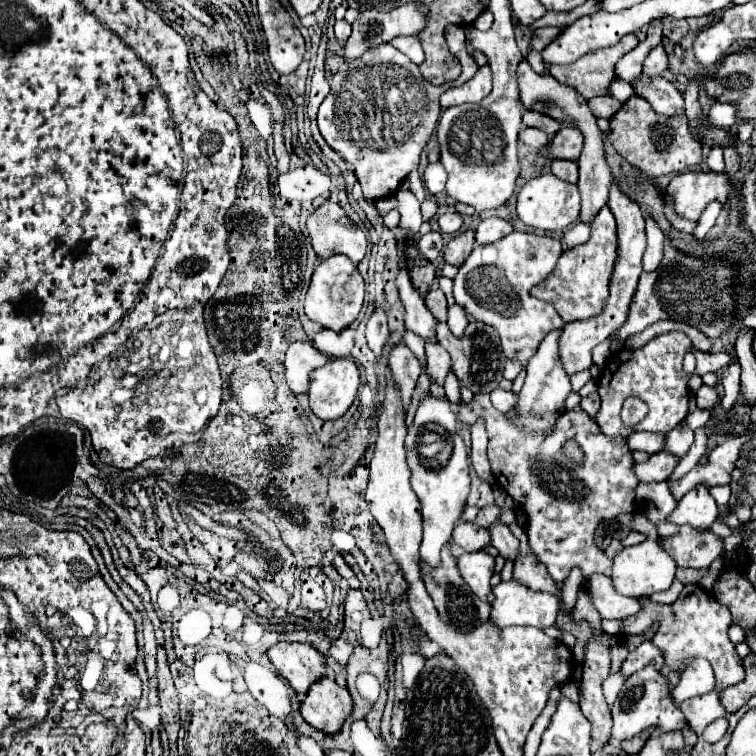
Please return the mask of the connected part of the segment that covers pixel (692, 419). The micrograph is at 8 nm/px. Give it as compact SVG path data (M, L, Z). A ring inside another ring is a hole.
M696 407L696 409L686 417L686 423L688 423L692 429L698 429L698 427L704 427L704 425L708 423L710 415L712 415L710 409L698 409L698 407Z

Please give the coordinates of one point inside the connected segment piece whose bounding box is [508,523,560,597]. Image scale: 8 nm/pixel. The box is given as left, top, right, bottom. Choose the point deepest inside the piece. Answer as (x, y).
(528, 569)

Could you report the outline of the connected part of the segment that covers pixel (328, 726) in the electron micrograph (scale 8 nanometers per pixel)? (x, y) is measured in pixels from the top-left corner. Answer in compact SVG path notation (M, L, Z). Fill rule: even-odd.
M320 679L300 705L300 713L308 725L314 729L334 735L342 729L344 721L352 715L354 703L346 689L342 689L334 679Z

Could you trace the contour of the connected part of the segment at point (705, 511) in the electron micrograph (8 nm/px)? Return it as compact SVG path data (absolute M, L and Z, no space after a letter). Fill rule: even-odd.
M700 483L680 499L678 507L668 515L668 521L676 525L688 523L700 529L710 529L716 517L718 517L718 505L710 495L708 485Z

